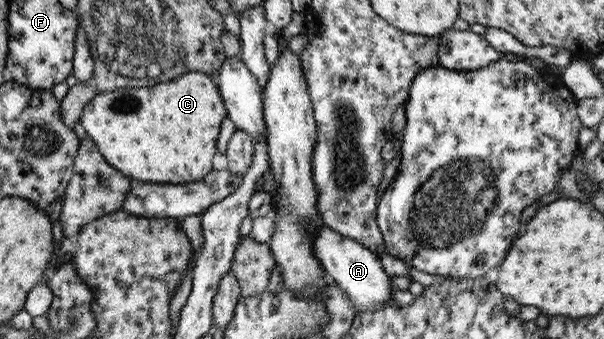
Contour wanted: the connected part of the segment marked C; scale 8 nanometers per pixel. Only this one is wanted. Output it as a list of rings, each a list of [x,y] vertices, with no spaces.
[[[191,71],[169,83],[97,92],[79,122],[107,162],[134,182],[177,185],[203,180],[211,173],[217,135],[227,113],[212,77]]]

